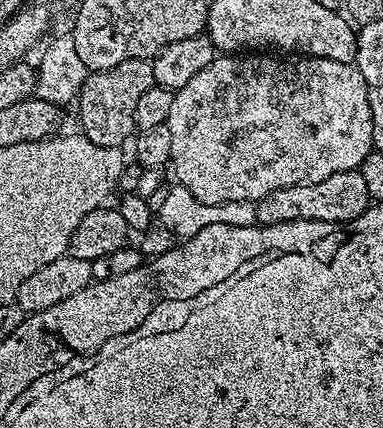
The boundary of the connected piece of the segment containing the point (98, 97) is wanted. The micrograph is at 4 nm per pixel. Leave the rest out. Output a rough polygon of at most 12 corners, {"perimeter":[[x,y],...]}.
{"perimeter":[[153,66],[89,72],[75,101],[80,135],[121,148]]}

